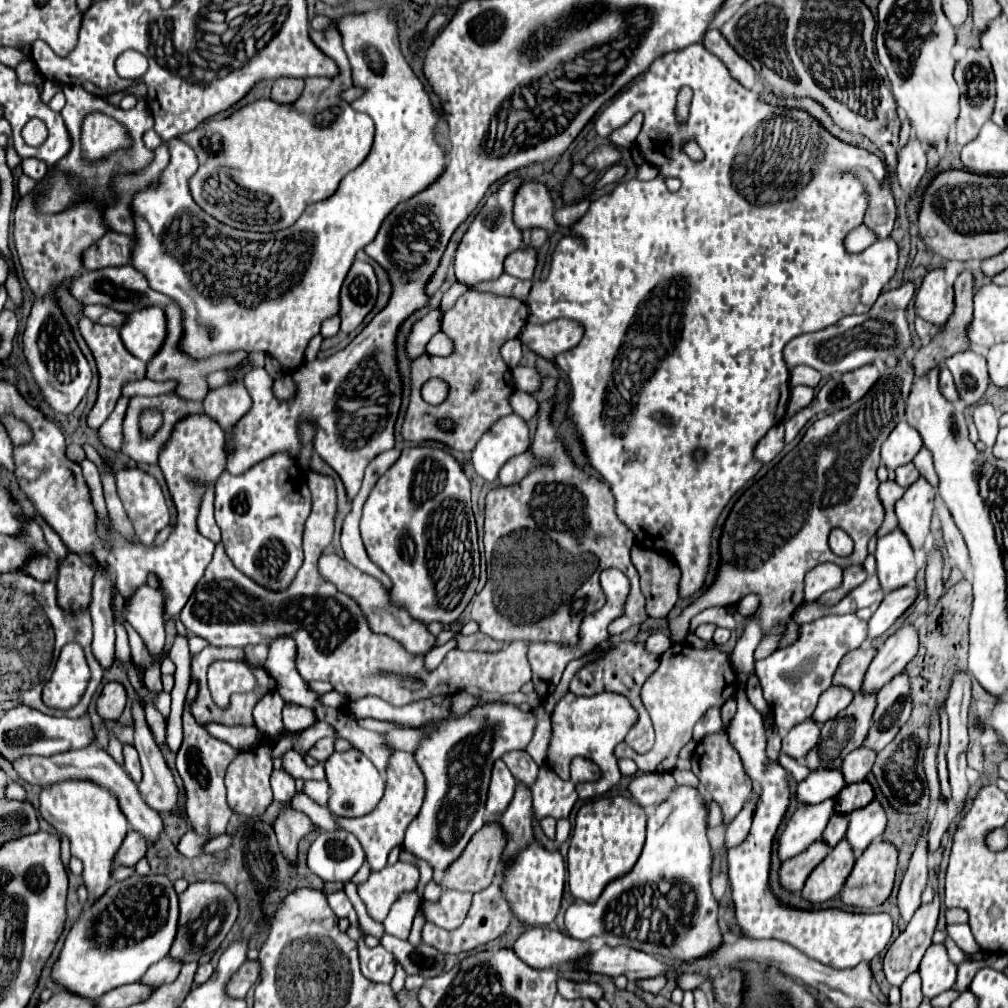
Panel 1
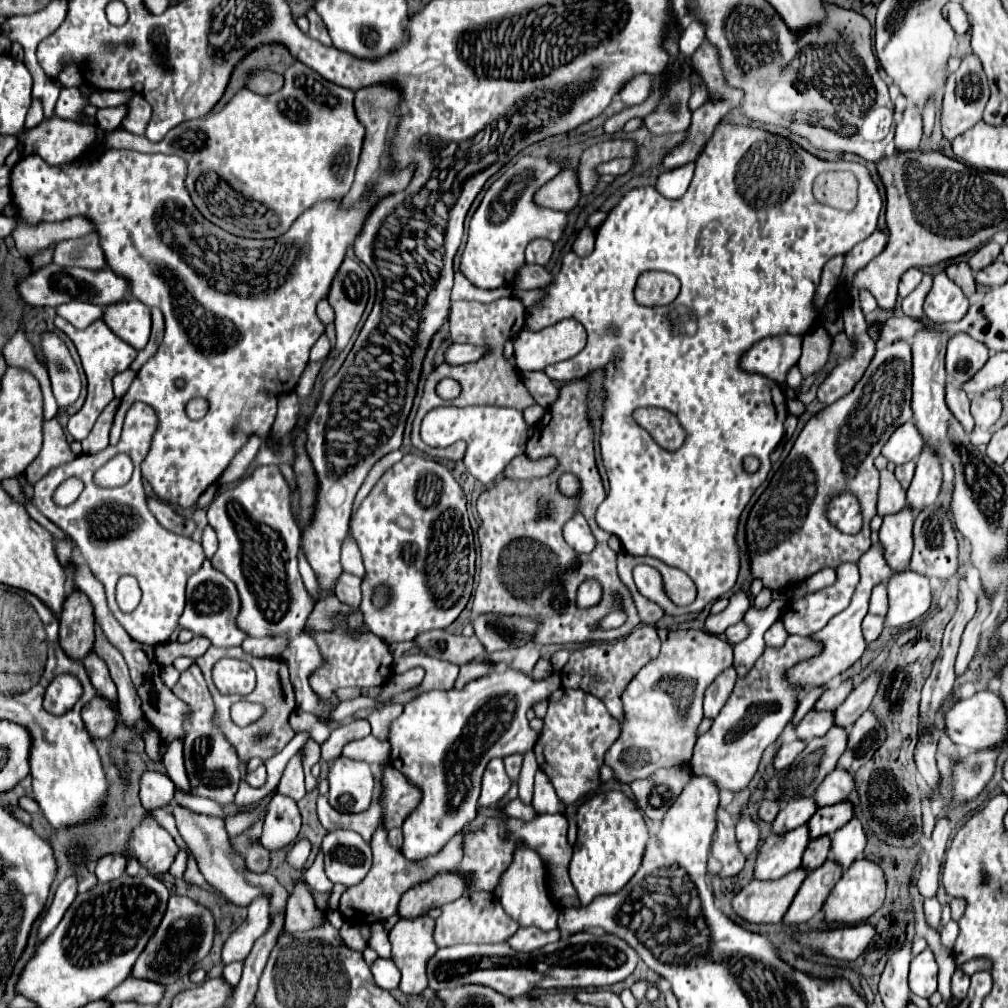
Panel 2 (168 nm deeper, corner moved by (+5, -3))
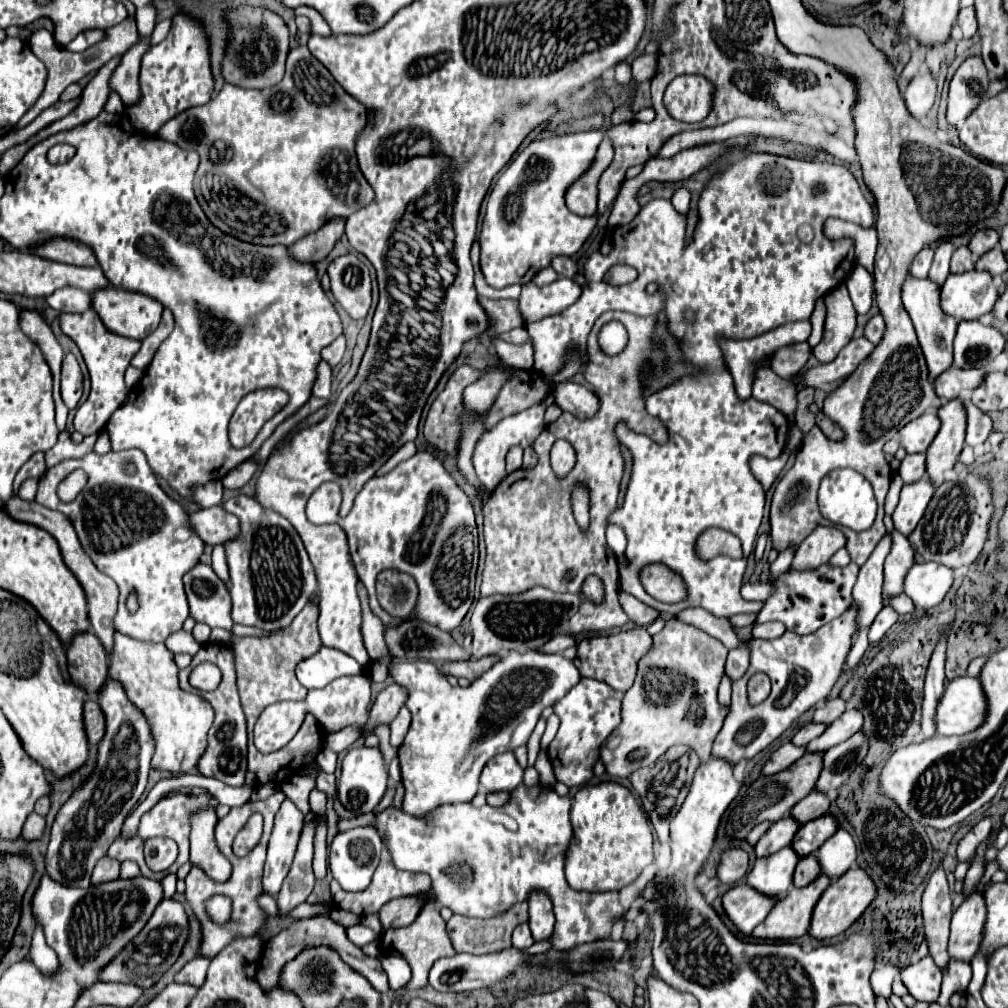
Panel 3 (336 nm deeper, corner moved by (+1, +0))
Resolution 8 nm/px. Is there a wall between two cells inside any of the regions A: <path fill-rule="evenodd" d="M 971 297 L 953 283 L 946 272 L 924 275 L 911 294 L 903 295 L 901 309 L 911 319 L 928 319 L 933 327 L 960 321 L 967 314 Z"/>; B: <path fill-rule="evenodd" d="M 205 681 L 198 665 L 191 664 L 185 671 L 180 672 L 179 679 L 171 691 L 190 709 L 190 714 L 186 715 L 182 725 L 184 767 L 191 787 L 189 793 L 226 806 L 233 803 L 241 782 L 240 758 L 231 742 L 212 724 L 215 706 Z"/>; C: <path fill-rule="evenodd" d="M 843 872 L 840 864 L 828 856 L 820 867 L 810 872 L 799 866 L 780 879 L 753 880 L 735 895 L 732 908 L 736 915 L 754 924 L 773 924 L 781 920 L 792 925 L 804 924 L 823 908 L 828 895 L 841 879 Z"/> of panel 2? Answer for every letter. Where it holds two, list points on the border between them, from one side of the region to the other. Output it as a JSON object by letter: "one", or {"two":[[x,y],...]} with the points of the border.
{"A":{"two":[[933,276],[930,288],[921,306],[924,317]]},"B":"one","C":{"two":[[807,872],[794,896],[782,920]]}}

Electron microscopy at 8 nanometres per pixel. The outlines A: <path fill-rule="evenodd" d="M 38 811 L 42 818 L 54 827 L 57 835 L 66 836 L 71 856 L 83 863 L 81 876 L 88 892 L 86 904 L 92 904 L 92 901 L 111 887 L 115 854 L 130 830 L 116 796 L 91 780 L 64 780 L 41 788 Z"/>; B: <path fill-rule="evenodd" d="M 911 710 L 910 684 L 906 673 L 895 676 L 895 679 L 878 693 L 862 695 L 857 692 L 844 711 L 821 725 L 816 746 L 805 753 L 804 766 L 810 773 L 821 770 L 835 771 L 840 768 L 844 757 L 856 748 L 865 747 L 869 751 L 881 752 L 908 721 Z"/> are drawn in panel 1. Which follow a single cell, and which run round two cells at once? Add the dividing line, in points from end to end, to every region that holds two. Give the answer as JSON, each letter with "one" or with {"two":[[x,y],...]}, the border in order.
{"A":"one","B":{"two":[[876,693],[875,705],[871,714],[871,724],[867,729],[861,744],[862,746]]}}

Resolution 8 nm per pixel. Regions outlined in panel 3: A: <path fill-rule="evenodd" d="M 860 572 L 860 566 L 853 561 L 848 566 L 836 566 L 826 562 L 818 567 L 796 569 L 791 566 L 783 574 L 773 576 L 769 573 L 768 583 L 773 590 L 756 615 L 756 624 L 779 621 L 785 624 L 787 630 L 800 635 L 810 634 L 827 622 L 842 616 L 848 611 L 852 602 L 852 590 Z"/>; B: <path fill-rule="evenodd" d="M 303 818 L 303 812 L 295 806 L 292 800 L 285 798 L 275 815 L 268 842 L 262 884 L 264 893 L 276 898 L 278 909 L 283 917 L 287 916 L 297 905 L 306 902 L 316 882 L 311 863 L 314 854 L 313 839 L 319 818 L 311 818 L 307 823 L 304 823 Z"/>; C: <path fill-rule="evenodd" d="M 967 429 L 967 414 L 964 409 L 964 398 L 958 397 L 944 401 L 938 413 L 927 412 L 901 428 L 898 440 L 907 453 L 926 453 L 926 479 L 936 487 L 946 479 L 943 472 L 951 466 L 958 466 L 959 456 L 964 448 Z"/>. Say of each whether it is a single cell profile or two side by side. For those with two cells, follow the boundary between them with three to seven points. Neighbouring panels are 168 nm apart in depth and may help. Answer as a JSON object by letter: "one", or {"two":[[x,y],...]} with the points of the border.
{"A":"one","B":{"two":[[304,823],[292,862],[278,889],[276,897]]},"C":{"two":[[938,413],[937,417],[940,425],[934,438],[925,450],[926,452]]}}

